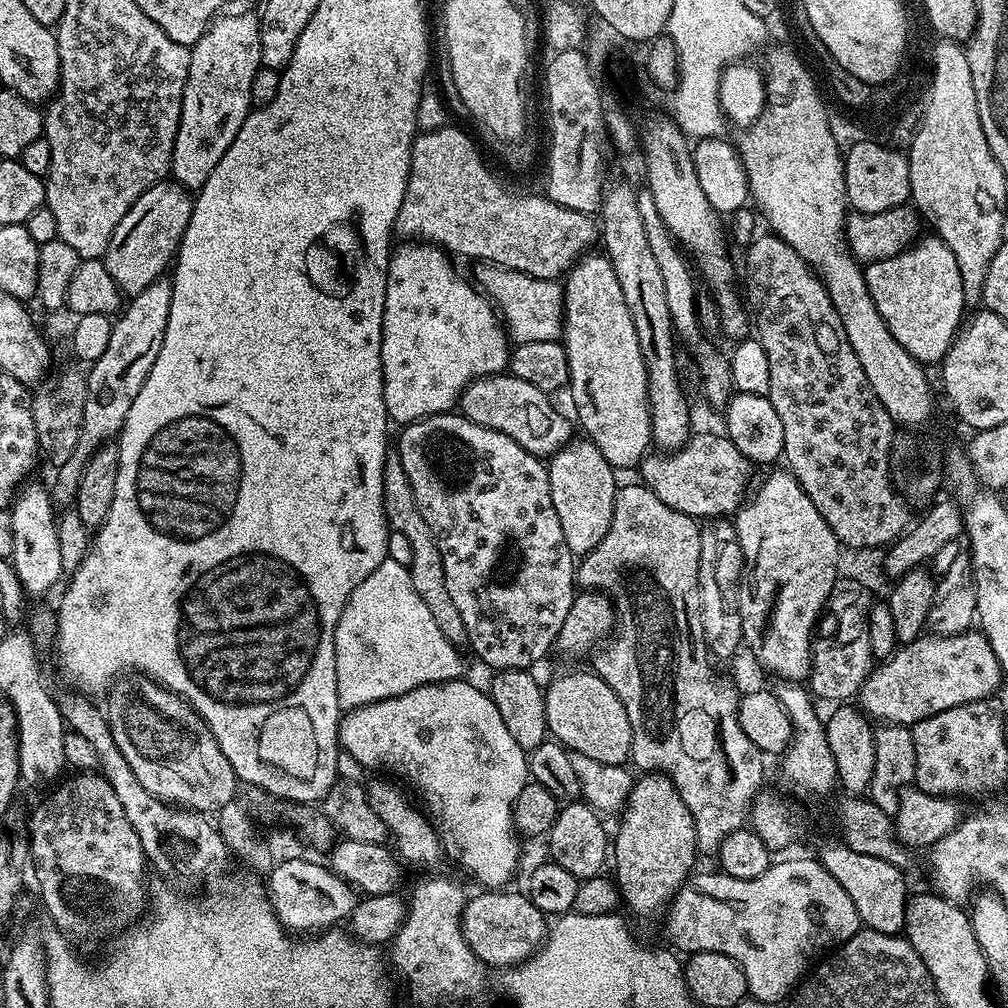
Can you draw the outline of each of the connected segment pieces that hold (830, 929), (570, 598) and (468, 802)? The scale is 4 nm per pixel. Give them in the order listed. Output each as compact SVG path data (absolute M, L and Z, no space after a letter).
M777 859L766 871L762 874L758 874L758 878L734 878L733 876L727 876L725 872L719 870L699 872L700 871L697 871L684 881L683 886L677 890L675 898L672 899L671 904L669 904L666 909L666 917L668 916L668 936L677 944L675 947L679 949L681 953L713 952L714 954L726 954L726 958L734 958L734 962L738 962L742 974L746 974L748 996L753 1000L762 1001L765 1006L780 1003L780 1005L783 1005L785 1001L791 997L792 993L796 991L800 981L805 979L806 971L804 972L804 968L809 967L808 969L811 969L814 961L825 955L824 948L829 947L828 949L831 949L833 945L839 946L844 944L855 932L859 932L862 927L858 910L854 910L854 902L850 902L850 894L846 894L846 890L842 890L842 886L838 886L838 882L834 882L834 874L830 874L826 871L819 859Z
M441 414L439 416L426 416L423 420L417 420L415 424L409 424L403 429L404 432L400 436L400 445L398 451L400 461L406 470L406 478L410 478L410 486L414 486L414 498L418 502L418 510L422 510L422 518L426 518L426 526L430 526L430 530L434 530L434 538L438 542L438 550L442 550L442 566L446 570L446 590L450 590L450 602L454 602L458 614L462 614L462 622L466 626L466 634L468 635L467 643L472 644L472 648L476 651L476 656L484 664L489 664L492 670L503 670L506 668L523 668L531 669L531 664L536 664L549 651L553 651L556 639L562 628L562 622L566 620L566 614L570 614L570 606L576 600L578 595L578 585L576 583L577 561L574 554L570 550L570 546L566 546L566 538L562 538L562 522L558 522L558 513L554 511L554 502L550 498L550 478L545 461L541 457L530 454L526 450L522 450L522 446L518 446L518 442L514 442L514 438L506 438L506 434L502 434L498 430L490 430L486 426L478 426L474 422L470 422L464 416L459 414Z
M461 678L459 680L447 680L441 684L418 686L417 688L411 688L410 691L401 696L386 698L382 702L374 702L361 708L345 711L340 721L338 744L343 751L350 754L350 758L356 758L358 762L362 762L365 770L377 768L380 771L377 773L387 774L389 777L399 778L403 781L414 793L414 796L414 791L416 791L417 797L415 796L415 799L419 801L428 819L432 821L432 827L435 828L436 834L440 838L443 855L447 859L449 856L450 859L457 860L466 871L476 878L480 886L488 890L500 890L505 886L511 885L508 883L511 882L512 875L515 874L516 867L520 864L520 843L522 843L522 840L517 833L516 823L512 820L512 811L516 805L518 794L522 794L525 784L529 783L530 780L528 757L522 750L522 746L518 746L518 742L514 742L514 737L510 735L510 730L506 730L506 722L502 722L502 714L498 714L498 706L494 706L491 695L485 689L483 692L482 689L475 688L474 685L467 684L466 681L467 679Z

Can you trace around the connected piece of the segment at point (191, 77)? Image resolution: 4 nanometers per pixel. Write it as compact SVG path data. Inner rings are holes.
M254 11L240 12L237 16L221 14L209 24L207 30L198 38L198 42L191 45L192 57L190 70L184 87L182 98L182 114L178 134L172 151L171 179L181 184L183 188L198 190L210 178L214 166L222 162L222 154L230 150L230 142L242 130L242 122L246 122L248 113L253 107L252 83L254 74L262 65L260 63L260 18Z

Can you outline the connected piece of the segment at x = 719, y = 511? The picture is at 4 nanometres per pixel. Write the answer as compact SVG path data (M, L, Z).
M700 432L689 436L686 443L675 450L656 450L644 457L638 469L639 479L666 506L678 510L682 514L693 518L728 518L740 509L741 504L745 503L748 488L748 468L749 460L734 446L734 442L728 440L727 435L716 432Z

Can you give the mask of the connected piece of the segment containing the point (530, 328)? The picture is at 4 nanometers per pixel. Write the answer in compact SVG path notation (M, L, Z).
M480 262L470 273L477 288L492 301L513 345L560 340L564 334L564 290L555 280L534 278L518 270Z

